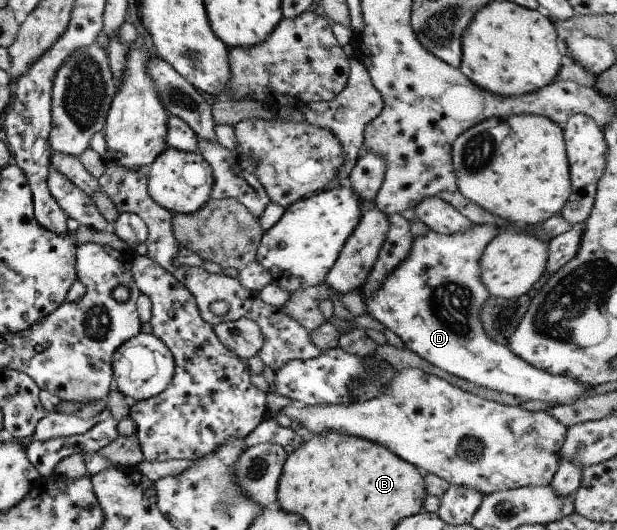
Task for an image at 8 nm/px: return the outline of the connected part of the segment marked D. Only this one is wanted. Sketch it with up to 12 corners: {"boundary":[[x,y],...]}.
{"boundary":[[498,228],[414,237],[365,313],[432,365],[522,402],[591,385],[486,335]]}

